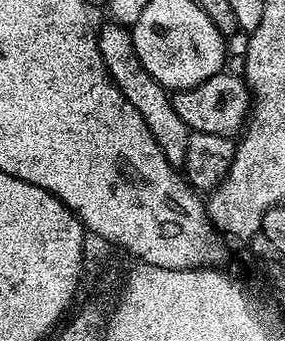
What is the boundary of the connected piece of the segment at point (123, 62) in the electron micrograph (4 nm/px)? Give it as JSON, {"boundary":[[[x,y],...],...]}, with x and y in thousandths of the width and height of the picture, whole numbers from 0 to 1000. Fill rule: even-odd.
{"boundary":[[[375,62],[361,82],[354,76],[344,82],[340,100],[354,179],[368,179],[368,202],[389,217],[389,235],[411,249],[411,261],[425,261],[439,296],[453,296],[453,308],[467,308],[467,320],[495,331],[495,355],[509,355],[523,390],[537,390],[537,413],[551,413],[565,449],[579,449],[579,460],[614,493],[639,493],[670,387],[660,384],[649,355],[621,343],[621,320],[607,320],[607,296],[589,258],[568,255],[502,199],[481,167],[481,144],[467,132],[460,94],[435,70]]]}

